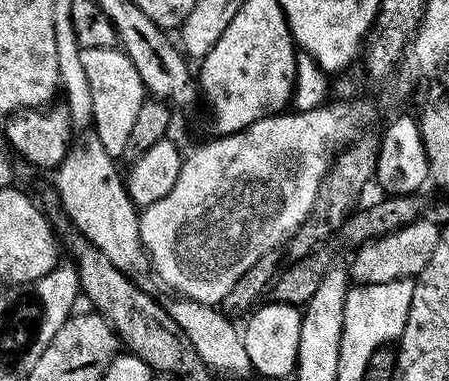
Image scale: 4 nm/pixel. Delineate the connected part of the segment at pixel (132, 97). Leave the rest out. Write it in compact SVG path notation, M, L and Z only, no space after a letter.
M120 48L82 49L83 72L87 75L87 84L91 87L91 105L93 107L92 128L99 143L103 143L103 151L115 159L124 158L127 147L127 135L131 135L131 127L139 116L139 107L147 99L143 79L139 79L139 71L135 71L135 63Z

